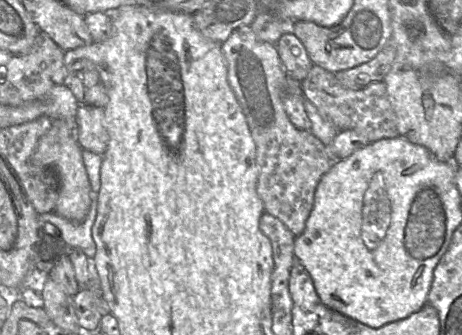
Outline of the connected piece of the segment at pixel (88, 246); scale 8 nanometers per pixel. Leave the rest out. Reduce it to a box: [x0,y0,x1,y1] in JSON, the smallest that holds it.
[39,201,97,259]

